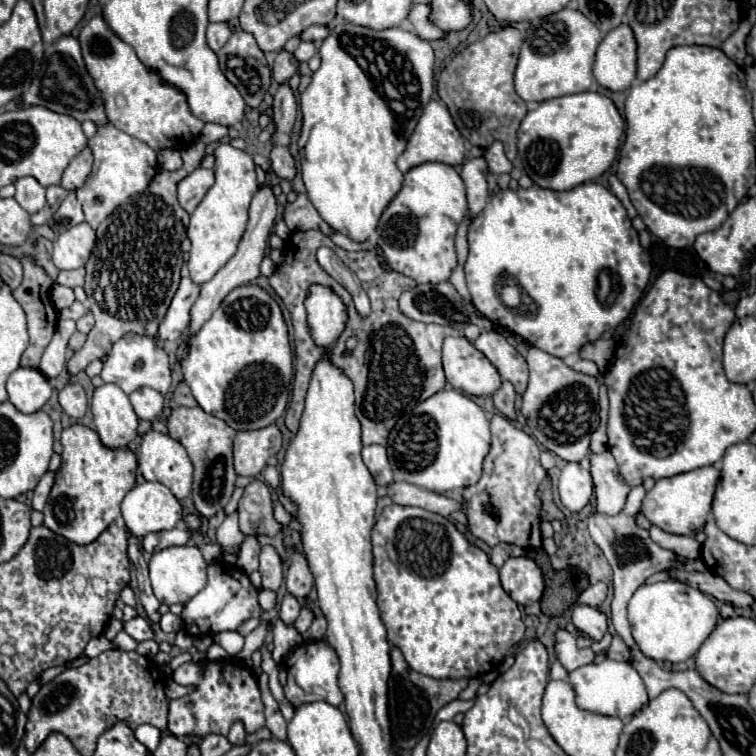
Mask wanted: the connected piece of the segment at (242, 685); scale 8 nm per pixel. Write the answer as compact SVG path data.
M232 660L228 662L202 662L182 664L172 674L176 684L196 686L196 692L172 700L168 714L168 730L174 736L206 736L206 734L228 734L232 722L242 720L246 732L256 732L264 726L264 704L260 700L260 688L254 674Z

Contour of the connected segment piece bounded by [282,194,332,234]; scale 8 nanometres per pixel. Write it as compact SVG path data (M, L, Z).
M298 194L296 202L286 204L282 218L286 222L286 226L294 232L294 230L322 230L326 234L330 234L330 226L320 218L320 214L316 212L316 208L312 206L312 202L308 200L306 194Z

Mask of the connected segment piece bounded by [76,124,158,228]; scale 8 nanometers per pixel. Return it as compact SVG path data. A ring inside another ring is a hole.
M98 124L96 134L88 138L88 148L94 154L94 168L86 184L78 188L76 194L84 208L86 222L92 228L98 228L98 224L106 216L110 216L124 200L128 200L134 194L140 194L150 184L150 180L158 172L158 160L156 152L148 144L134 136L128 136L112 124Z

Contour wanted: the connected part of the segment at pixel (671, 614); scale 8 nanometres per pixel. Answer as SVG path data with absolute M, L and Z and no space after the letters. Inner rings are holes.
M682 582L642 584L628 602L628 620L638 648L656 662L684 662L696 654L716 626L718 608L698 588Z

